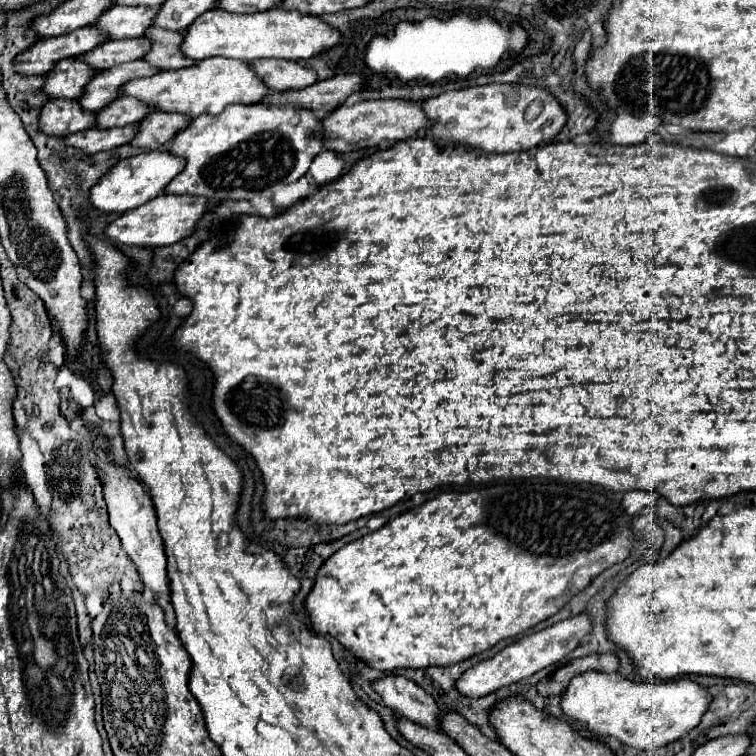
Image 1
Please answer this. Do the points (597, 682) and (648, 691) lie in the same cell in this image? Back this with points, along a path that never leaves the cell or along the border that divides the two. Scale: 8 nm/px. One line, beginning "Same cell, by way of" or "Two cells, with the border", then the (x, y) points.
Same cell, by way of (623, 689)

